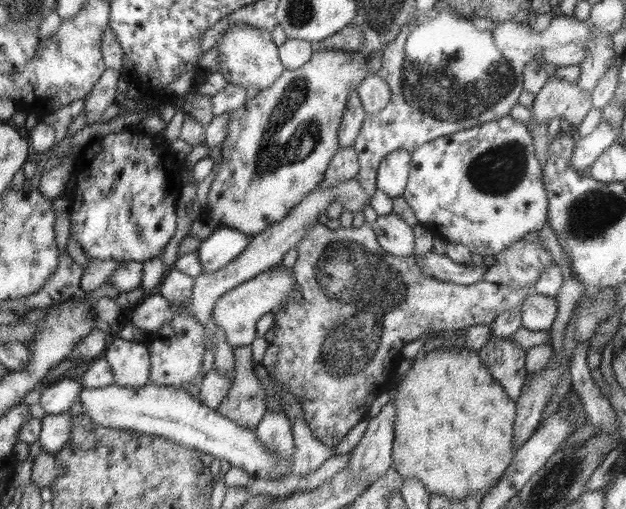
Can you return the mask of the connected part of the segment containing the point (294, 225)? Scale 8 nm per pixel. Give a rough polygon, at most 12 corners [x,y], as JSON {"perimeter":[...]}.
{"perimeter":[[356,178],[317,186],[233,262],[195,277],[186,304],[211,325],[220,296],[279,264],[334,198],[361,212]]}

